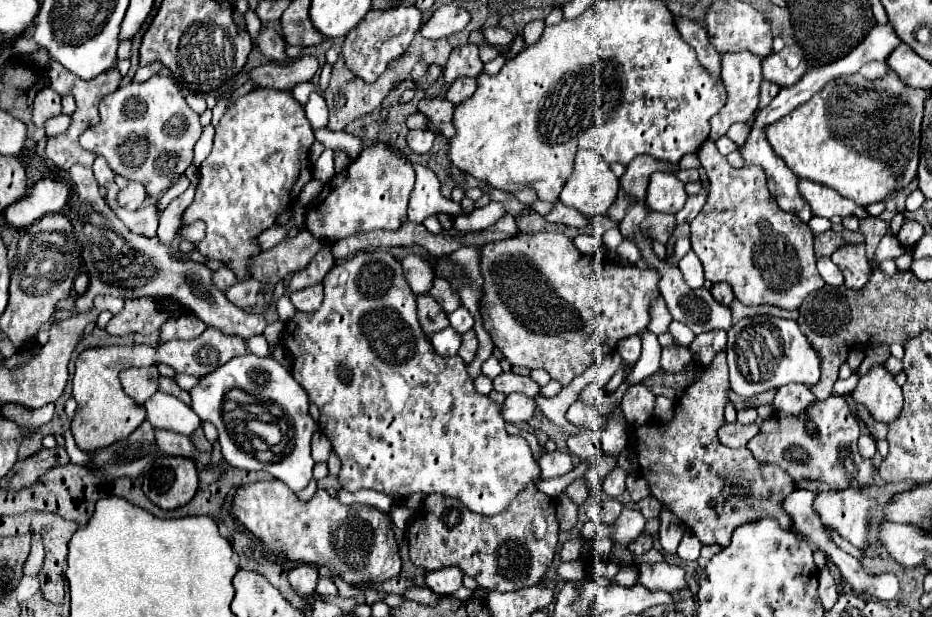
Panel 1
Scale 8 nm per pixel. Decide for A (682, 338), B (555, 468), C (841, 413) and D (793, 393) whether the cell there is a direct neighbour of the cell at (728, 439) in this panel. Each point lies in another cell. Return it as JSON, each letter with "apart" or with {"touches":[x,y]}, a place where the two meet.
{"A":"apart","B":"apart","C":{"touches":[753,437]},"D":"apart"}

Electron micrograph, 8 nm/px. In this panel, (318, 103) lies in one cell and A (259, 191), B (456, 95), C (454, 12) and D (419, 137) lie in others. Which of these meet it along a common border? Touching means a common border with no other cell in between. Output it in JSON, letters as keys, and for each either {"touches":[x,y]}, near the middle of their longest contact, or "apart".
{"A":{"touches":[307,118]},"B":"apart","C":"apart","D":"apart"}

